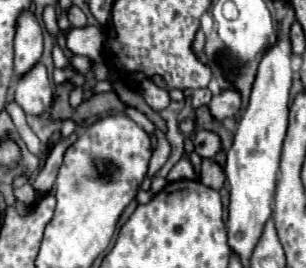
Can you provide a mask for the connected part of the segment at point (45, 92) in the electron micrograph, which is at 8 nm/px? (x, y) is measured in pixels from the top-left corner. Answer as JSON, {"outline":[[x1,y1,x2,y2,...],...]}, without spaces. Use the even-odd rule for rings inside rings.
{"outline":[[36,63,22,79,16,83,16,103,24,109,26,115,40,117,50,111,54,99,52,83,48,79,48,71,42,63]]}

